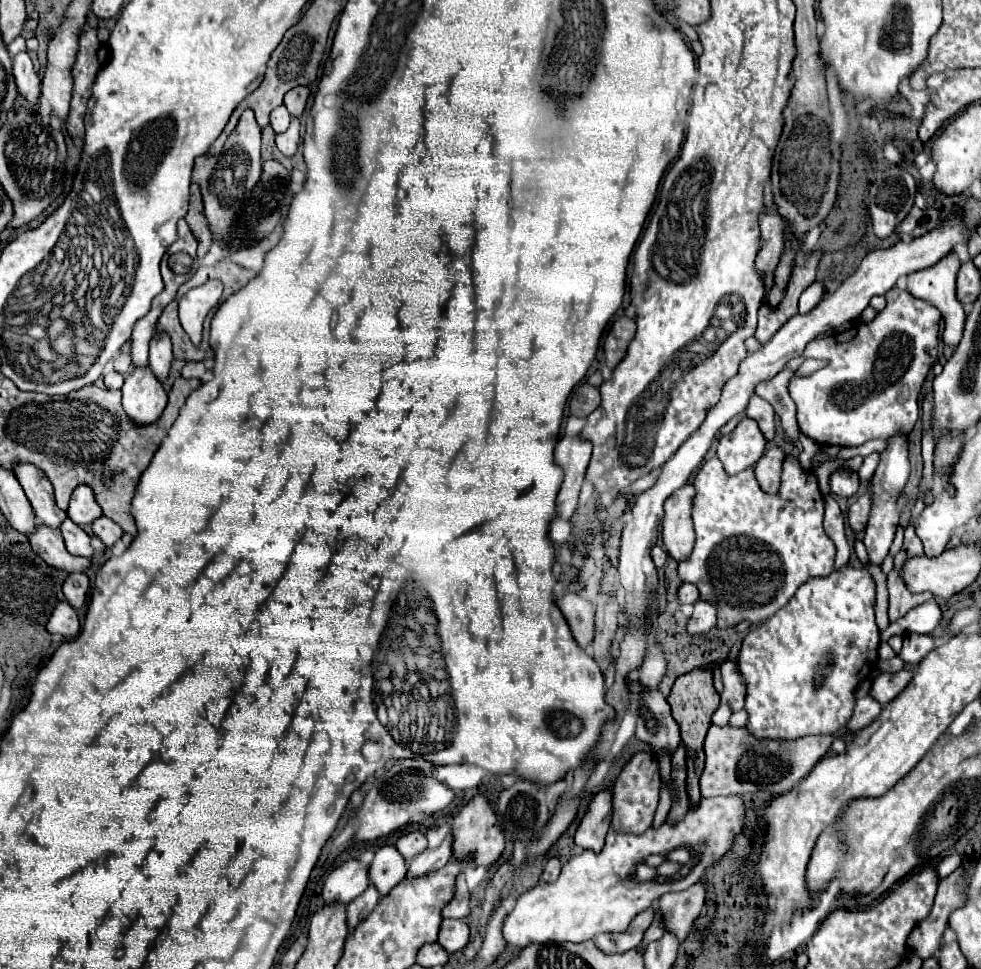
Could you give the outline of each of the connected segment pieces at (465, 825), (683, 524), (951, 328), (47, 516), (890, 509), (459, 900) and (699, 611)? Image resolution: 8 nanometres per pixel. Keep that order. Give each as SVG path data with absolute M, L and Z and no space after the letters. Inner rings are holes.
M475 795L453 819L453 857L463 861L467 867L477 867L477 865L493 865L499 855L503 853L505 847L505 835L499 825L497 813L491 807L489 799L485 795ZM473 853L473 857L471 857Z
M685 483L665 503L661 533L663 533L665 549L675 561L683 561L689 555L689 549L693 549L693 541L695 541L693 521L691 521L693 497L695 497L693 483Z
M951 251L949 255L945 255L943 259L939 259L933 267L927 267L927 269L921 269L921 271L915 271L915 273L909 273L909 277L907 277L907 291L913 293L913 297L917 297L917 299L929 301L931 305L935 305L941 311L943 321L945 321L943 341L949 347L953 347L953 345L959 343L961 333L963 333L963 323L965 323L963 305L957 301L957 295L955 295L955 281L957 281L959 267L961 267L961 261L959 261L957 253Z
M27 463L15 465L13 473L21 483L27 499L31 501L35 517L41 523L57 529L57 525L61 525L61 521L67 517L67 513L57 509L57 505L53 505L53 487L47 481L47 477L35 465Z
M897 433L895 437L889 439L885 451L881 453L881 461L869 481L871 485L871 511L869 511L869 523L865 529L865 537L863 543L867 547L869 559L875 565L881 565L885 555L889 553L889 547L893 543L897 525L899 525L899 511L897 511L897 499L907 483L909 477L909 459L907 459L907 435L905 433Z
M459 875L457 877L457 891L453 901L443 909L443 917L449 919L463 919L469 915L469 889L465 885L465 877Z
M697 601L695 603L695 613L689 621L689 631L693 635L705 635L709 633L711 627L715 627L715 621L717 621L717 611L713 605L709 605L707 601Z

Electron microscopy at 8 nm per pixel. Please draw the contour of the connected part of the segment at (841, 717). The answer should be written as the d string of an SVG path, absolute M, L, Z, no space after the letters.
M841 567L829 577L807 581L793 599L765 623L753 627L739 653L739 669L747 683L747 729L761 739L797 739L803 735L837 733L845 727L855 705L855 687L877 665L879 629L875 625L875 581L867 569Z

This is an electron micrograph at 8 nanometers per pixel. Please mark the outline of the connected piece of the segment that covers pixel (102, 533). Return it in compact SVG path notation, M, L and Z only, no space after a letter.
M99 517L93 521L93 533L105 543L105 547L113 547L113 543L117 539L121 539L123 531L119 525L113 525L113 521L109 521L107 517Z

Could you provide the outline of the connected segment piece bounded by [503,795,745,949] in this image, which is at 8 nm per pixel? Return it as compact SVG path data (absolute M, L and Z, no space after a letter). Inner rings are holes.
M739 795L727 797L701 797L699 805L691 805L683 819L675 825L663 823L661 827L651 827L641 835L633 833L617 833L609 831L605 839L605 847L601 853L583 851L573 855L561 869L561 875L555 883L539 883L531 891L525 891L515 909L507 915L503 923L503 935L509 947L523 949L531 943L545 941L571 941L583 943L601 933L623 933L637 913L651 907L655 899L669 891L683 891L691 885L699 883L705 875L705 867L713 867L723 859L723 855L731 849L735 837L743 831L745 825L745 803ZM681 845L689 845L693 853L697 849L707 849L709 853L699 855L697 865L691 873L679 881L655 883L655 881L639 881L635 869L649 855L667 855Z

